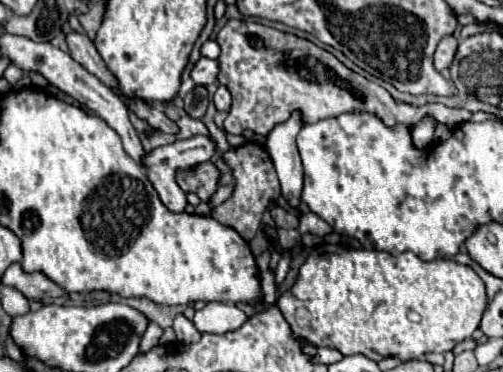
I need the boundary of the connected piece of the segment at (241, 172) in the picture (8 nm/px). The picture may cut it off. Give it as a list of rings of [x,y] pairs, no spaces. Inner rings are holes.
[[[247,143],[237,149],[231,149],[229,153],[225,153],[225,161],[233,169],[233,177],[235,177],[237,187],[235,187],[233,195],[213,211],[213,217],[217,221],[221,221],[223,225],[239,231],[239,235],[243,235],[245,241],[251,241],[255,237],[255,233],[259,231],[261,217],[269,205],[269,199],[277,199],[281,193],[279,179],[277,179],[277,173],[275,173],[275,167],[271,163],[269,155],[257,143]]]

